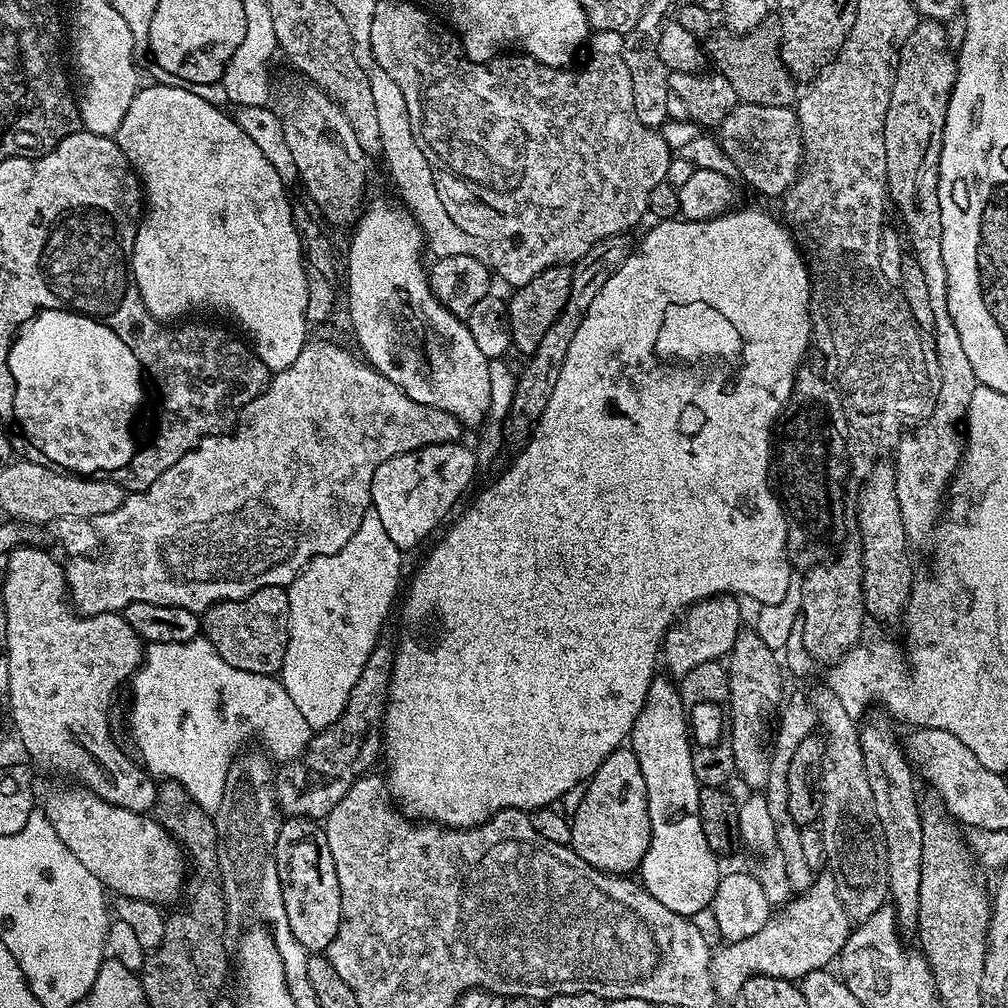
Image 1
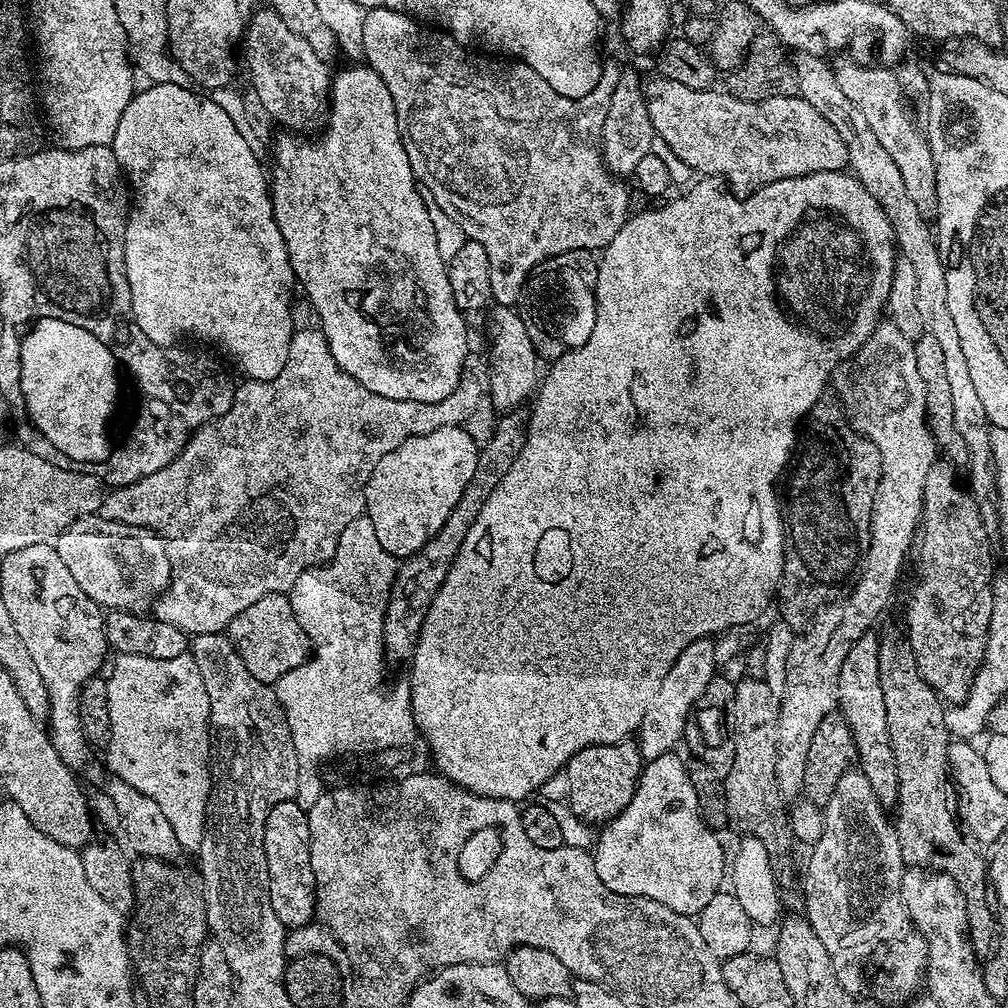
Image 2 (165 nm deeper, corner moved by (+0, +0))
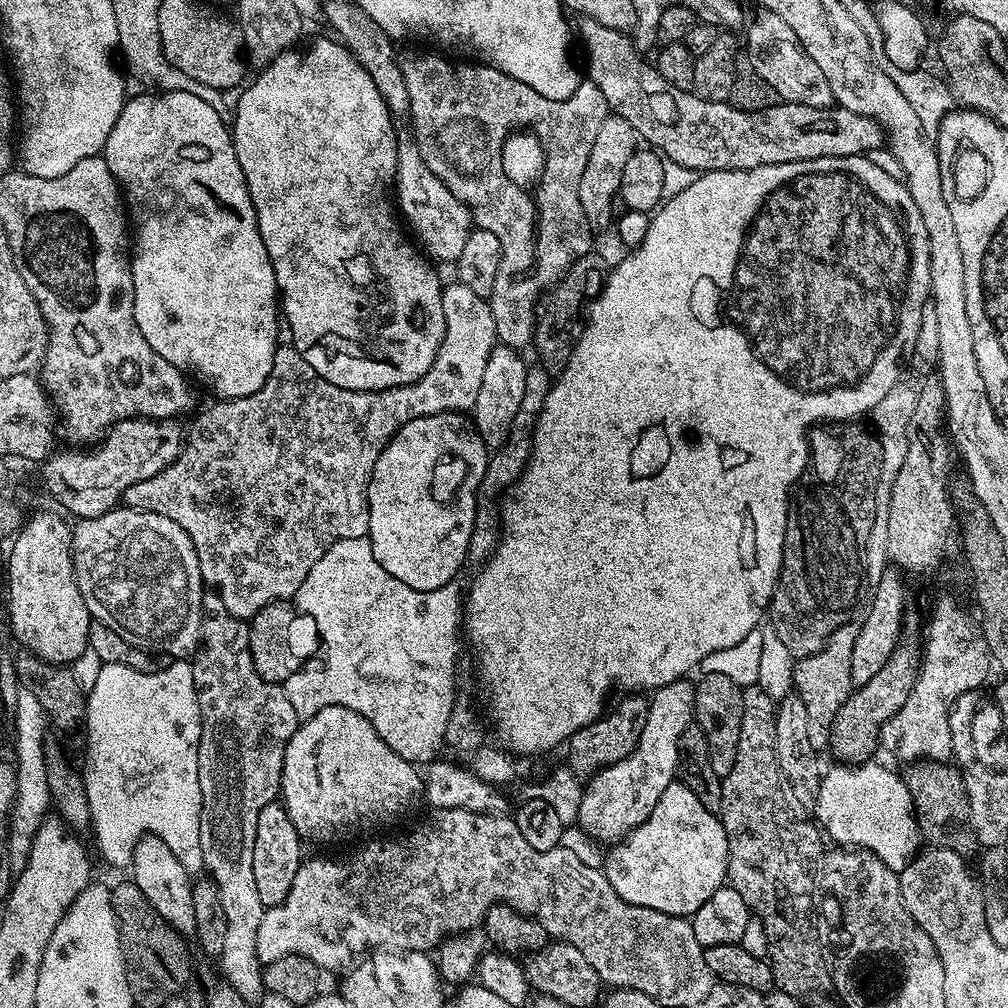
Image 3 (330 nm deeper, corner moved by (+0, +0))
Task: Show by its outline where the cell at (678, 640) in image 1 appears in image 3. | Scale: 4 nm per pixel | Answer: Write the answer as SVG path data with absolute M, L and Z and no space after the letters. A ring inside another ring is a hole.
M688 678L670 682L651 693L646 726L642 730L642 738L638 738L638 746L634 746L634 750L624 760L597 772L583 787L584 796L580 799L576 824L590 839L597 840L600 844L608 844L607 846L615 846L642 822L646 822L646 818L650 818L650 810L654 810L658 798L662 798L662 790L666 790L666 786L670 786L677 779L680 766L678 738L682 738L682 730L686 730L686 726L694 722L697 703L695 683Z

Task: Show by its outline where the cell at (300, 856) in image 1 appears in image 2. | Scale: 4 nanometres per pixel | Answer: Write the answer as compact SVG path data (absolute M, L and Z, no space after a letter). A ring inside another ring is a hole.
M299 799L278 802L270 810L270 814L266 814L264 849L266 870L270 878L270 906L274 906L274 914L278 914L278 922L282 922L288 930L306 926L316 914L316 883L314 870L310 870L310 822L305 805Z

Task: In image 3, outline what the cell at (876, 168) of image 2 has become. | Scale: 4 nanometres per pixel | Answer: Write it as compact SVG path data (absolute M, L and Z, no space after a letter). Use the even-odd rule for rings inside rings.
M767 10L757 11L757 16L747 25L748 28L748 64L757 81L765 88L776 93L785 104L801 104L815 108L833 107L830 82L822 74L822 69L814 58L806 54L806 50L798 42L794 30L778 18L778 14Z

